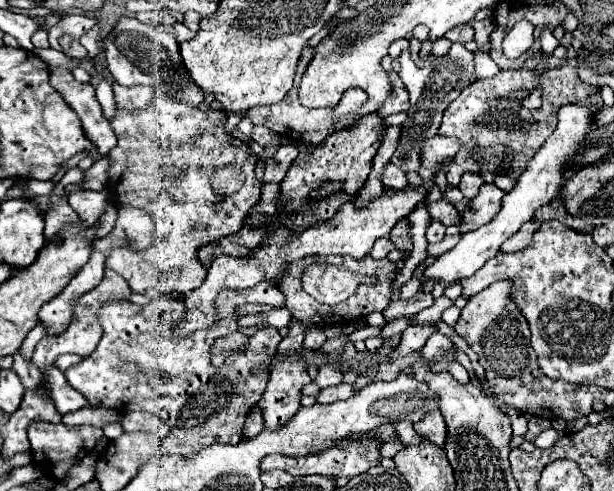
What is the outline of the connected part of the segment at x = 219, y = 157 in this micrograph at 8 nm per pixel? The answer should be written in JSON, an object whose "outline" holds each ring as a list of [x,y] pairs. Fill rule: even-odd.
{"outline":[[[157,90],[153,94],[153,100],[139,112],[121,108],[115,110],[111,126],[117,136],[117,146],[107,154],[107,158],[111,160],[107,188],[109,192],[113,190],[113,200],[117,200],[119,206],[145,210],[153,218],[155,232],[163,240],[155,242],[147,250],[131,250],[129,242],[125,240],[123,244],[115,246],[105,260],[105,268],[111,268],[119,276],[123,276],[133,292],[145,292],[149,288],[155,288],[167,296],[185,296],[187,292],[199,288],[199,284],[203,284],[207,276],[207,270],[199,264],[197,250],[211,240],[219,240],[233,232],[239,232],[243,228],[245,214],[251,206],[259,202],[261,184],[257,182],[253,172],[257,154],[249,148],[249,144],[243,144],[235,136],[227,134],[225,122],[227,118],[223,112],[203,112],[199,106],[175,100],[163,90]],[[189,130],[199,130],[201,140],[193,138],[191,144],[187,144],[179,138],[179,134],[189,134]]]}

